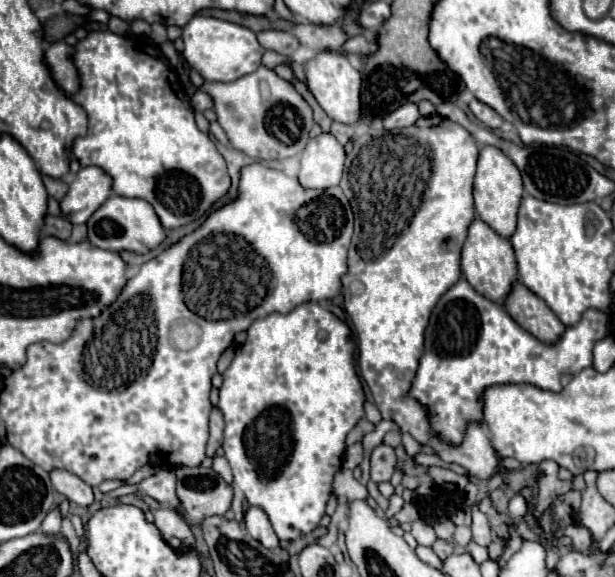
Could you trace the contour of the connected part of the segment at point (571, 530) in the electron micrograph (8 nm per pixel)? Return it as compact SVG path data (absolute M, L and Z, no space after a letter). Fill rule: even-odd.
M572 524L566 528L566 532L570 534L570 538L578 550L586 550L590 546L590 530L586 526Z

